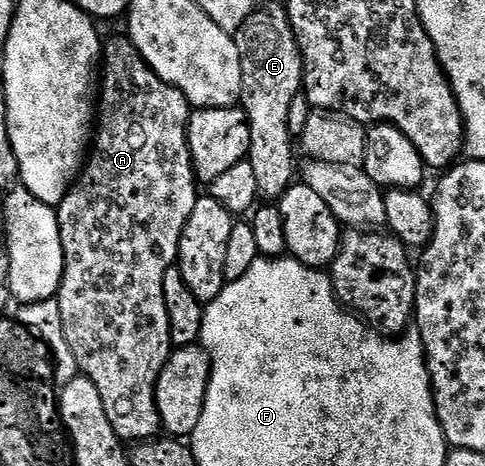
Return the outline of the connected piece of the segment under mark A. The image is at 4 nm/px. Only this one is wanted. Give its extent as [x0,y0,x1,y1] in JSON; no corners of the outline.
[56,34,198,442]

